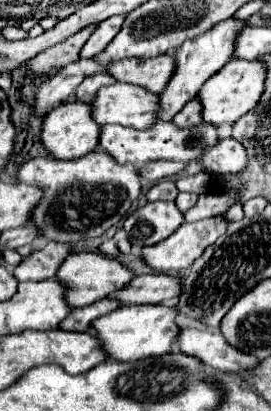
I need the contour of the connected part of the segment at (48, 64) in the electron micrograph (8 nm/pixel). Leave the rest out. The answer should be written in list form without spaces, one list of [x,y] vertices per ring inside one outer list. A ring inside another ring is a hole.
[[[87,26],[87,28],[79,30],[79,34],[73,34],[71,38],[59,42],[59,46],[53,46],[53,48],[37,54],[35,58],[31,58],[31,62],[25,62],[27,70],[33,72],[35,76],[51,76],[51,72],[55,72],[71,62],[77,62],[83,44],[89,40],[93,30],[95,30],[95,26]]]

